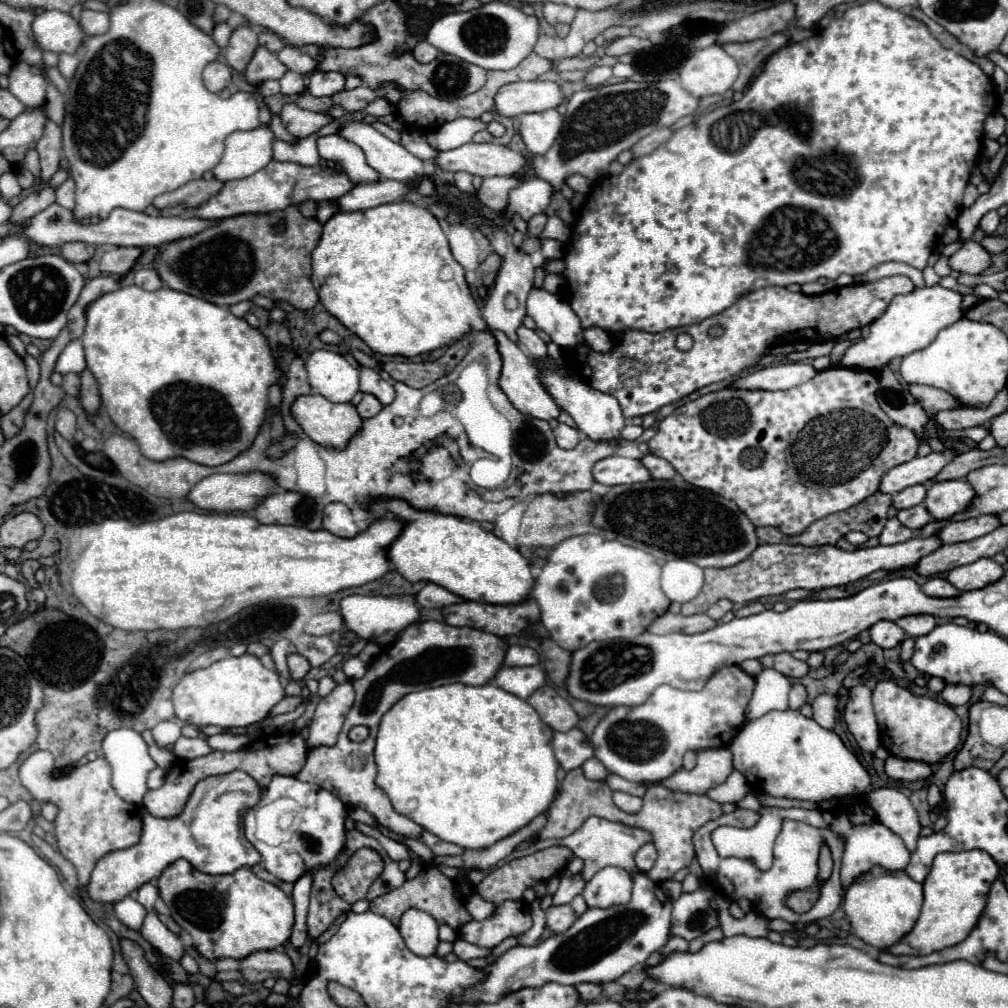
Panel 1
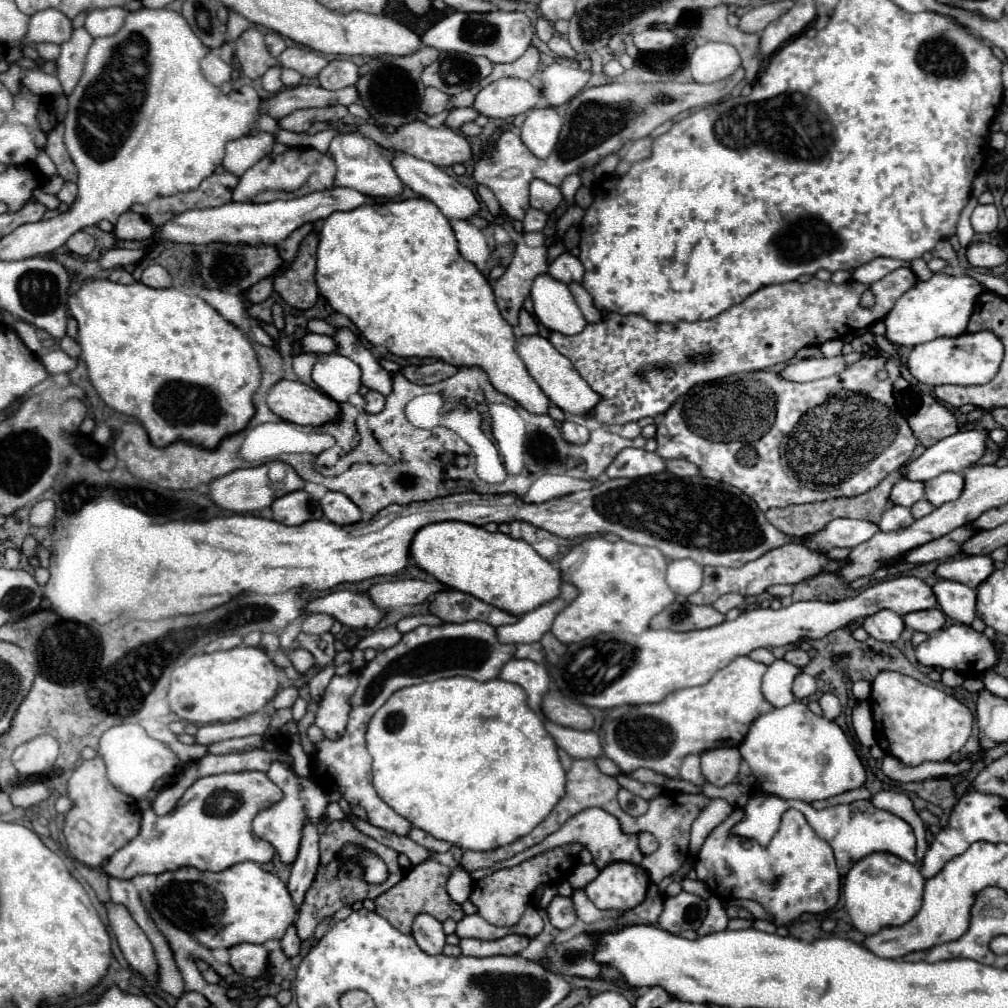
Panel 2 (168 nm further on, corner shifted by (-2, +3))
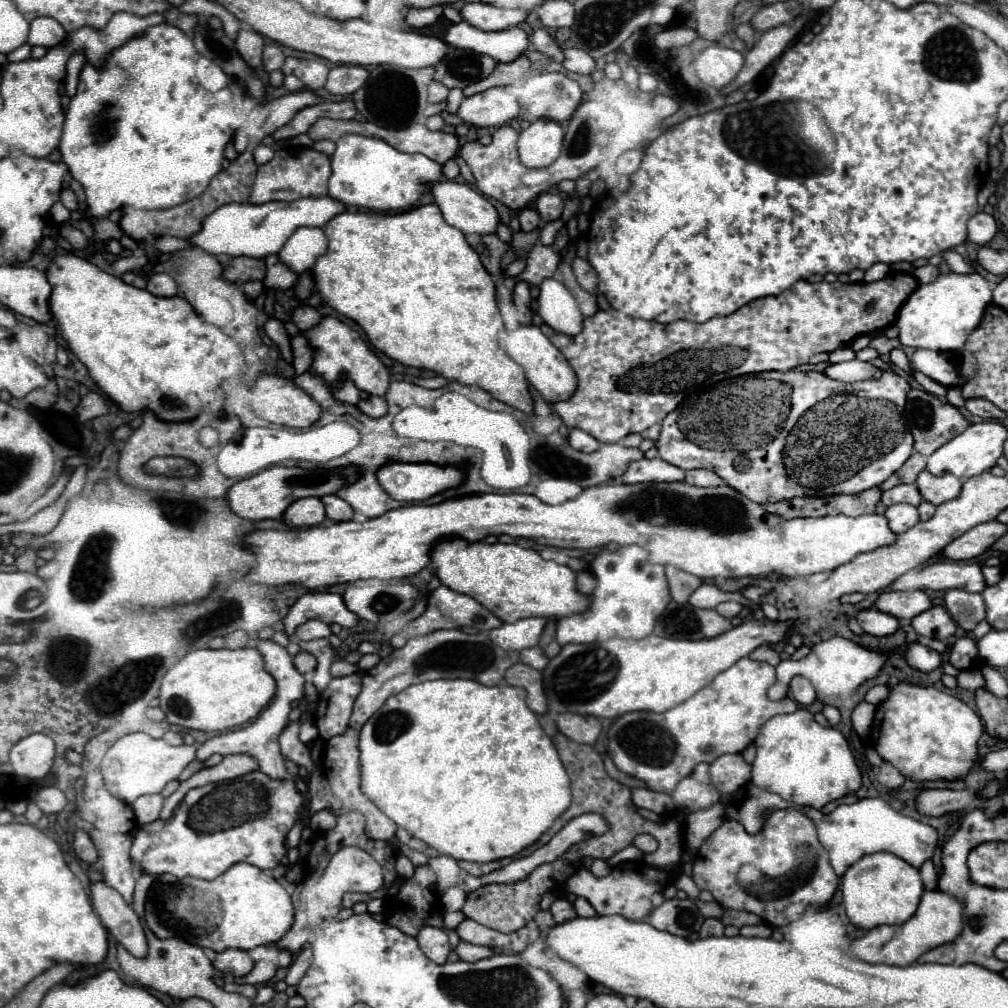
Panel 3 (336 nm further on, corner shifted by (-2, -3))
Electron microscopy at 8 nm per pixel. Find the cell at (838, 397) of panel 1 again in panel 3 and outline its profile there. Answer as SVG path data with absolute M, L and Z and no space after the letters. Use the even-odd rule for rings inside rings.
M790 370L790 372L762 372L762 374L750 374L750 376L738 376L734 380L722 382L714 388L710 388L710 392L698 392L692 394L688 398L682 400L682 404L678 404L676 410L672 410L664 422L662 422L662 432L660 438L656 442L658 454L662 460L682 468L682 470L692 470L692 468L706 468L716 472L728 486L732 486L734 490L738 490L740 494L744 494L746 498L754 500L756 504L772 504L778 500L790 500L794 496L816 496L816 498L824 498L824 496L834 496L834 494L860 494L868 488L880 486L884 480L888 480L912 454L914 448L914 440L910 430L906 428L904 422L904 406L906 406L906 394L908 394L910 386L908 382L890 372L884 370L882 376L878 380L864 380L864 382L854 382L854 384L844 384L838 380L830 380L826 378L822 372L798 372L798 370Z

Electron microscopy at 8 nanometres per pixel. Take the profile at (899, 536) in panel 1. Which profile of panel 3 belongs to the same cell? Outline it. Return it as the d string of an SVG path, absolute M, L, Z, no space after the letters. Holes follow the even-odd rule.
M894 504L886 510L886 518L888 518L888 528L894 534L902 534L914 524L918 524L918 510L916 506L910 504Z

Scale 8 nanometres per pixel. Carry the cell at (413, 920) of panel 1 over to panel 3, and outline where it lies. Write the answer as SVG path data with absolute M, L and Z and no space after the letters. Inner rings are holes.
M422 926L418 936L416 936L420 950L436 964L444 964L450 952L450 944L448 944L448 936L446 930L442 928L434 928L434 926Z

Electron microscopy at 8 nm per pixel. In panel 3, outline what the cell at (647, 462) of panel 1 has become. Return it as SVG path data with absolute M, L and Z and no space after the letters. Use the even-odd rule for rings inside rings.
M686 470L684 480L694 486L720 486L720 484L724 484L722 478L718 478L712 470Z

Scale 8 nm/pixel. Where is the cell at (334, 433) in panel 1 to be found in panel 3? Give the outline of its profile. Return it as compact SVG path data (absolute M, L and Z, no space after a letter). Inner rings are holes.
M262 374L256 380L256 386L250 392L250 408L262 420L268 420L272 424L286 426L286 428L310 428L322 414L320 404L314 402L302 388L298 388L288 378L280 378L274 374Z

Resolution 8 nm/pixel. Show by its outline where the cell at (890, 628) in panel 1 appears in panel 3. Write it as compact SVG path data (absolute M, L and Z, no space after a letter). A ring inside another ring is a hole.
M874 608L862 610L858 614L858 624L862 626L862 630L866 634L872 634L872 636L878 636L878 638L880 636L892 636L900 628L900 624L898 624L898 620L894 616L878 612Z

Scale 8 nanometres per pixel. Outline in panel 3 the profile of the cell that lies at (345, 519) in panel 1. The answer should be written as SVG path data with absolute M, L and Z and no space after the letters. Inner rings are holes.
M330 494L322 498L324 506L326 506L326 516L334 522L344 522L344 520L352 520L354 518L354 510L350 508L348 502L344 502L342 498Z

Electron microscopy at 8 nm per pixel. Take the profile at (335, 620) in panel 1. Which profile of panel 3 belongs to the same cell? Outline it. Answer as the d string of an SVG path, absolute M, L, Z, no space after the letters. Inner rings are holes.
M308 620L306 624L298 626L298 630L296 630L298 640L318 640L318 638L328 638L330 634L332 634L330 626L322 620Z

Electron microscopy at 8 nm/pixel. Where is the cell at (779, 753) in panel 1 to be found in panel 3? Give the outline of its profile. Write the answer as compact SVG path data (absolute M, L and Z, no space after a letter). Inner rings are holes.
M806 708L770 718L760 728L754 746L756 758L752 762L752 782L788 802L792 800L800 806L822 808L862 786L860 770L842 732L832 726L820 726Z

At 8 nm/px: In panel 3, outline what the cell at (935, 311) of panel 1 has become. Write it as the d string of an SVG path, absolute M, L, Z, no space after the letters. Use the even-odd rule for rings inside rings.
M940 274L930 284L920 284L898 312L896 326L902 346L928 350L962 350L970 332L980 324L984 308L992 302L992 290L980 274Z

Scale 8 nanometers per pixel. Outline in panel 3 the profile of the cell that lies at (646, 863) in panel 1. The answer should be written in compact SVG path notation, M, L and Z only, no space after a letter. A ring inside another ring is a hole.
M638 834L636 840L634 840L634 846L638 850L642 850L644 854L650 854L650 852L654 852L658 848L658 842L650 834Z

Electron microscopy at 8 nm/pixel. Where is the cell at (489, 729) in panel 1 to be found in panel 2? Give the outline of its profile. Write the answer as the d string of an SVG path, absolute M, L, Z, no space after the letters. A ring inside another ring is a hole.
M454 676L454 678L440 678L434 682L422 682L416 686L406 686L396 690L386 704L370 718L368 722L368 732L366 732L366 742L368 742L368 752L374 760L372 764L372 774L374 774L374 788L378 796L400 816L404 816L412 826L432 834L438 840L446 840L454 846L460 846L464 850L494 850L498 846L512 844L514 840L530 834L548 814L550 810L558 804L558 800L566 792L566 772L560 764L556 744L552 736L546 732L544 722L540 716L528 706L526 702L526 692L522 686L494 678L490 682L478 682L466 676Z

